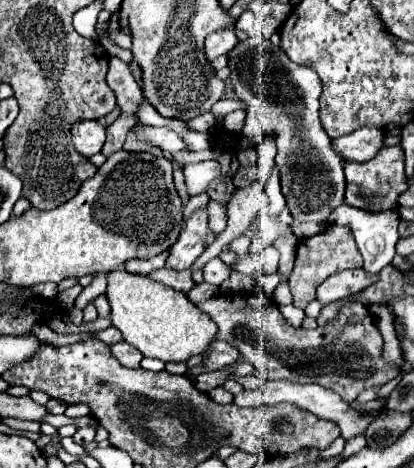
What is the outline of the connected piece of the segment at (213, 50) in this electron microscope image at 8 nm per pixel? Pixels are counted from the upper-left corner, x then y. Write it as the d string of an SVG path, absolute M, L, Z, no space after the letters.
M234 28L214 32L206 40L206 56L208 56L208 60L214 60L214 58L218 58L222 54L228 54L236 44L238 44L238 38L236 38Z

